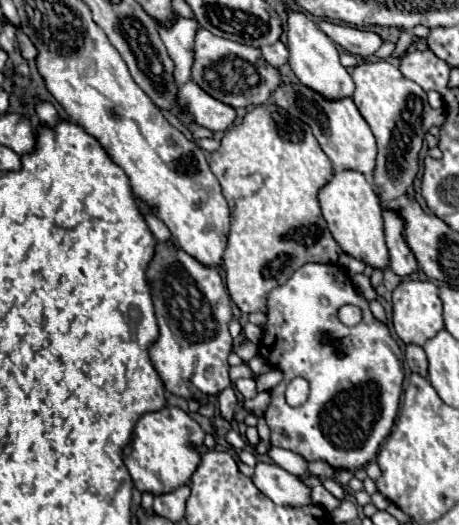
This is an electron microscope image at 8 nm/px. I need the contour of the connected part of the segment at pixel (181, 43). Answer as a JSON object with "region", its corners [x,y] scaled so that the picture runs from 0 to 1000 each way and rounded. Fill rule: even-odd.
{"region":[[[383,32],[383,44],[370,55],[344,51],[344,63],[375,109],[375,116],[383,120],[379,131],[379,147],[388,154],[388,162],[414,154],[414,131],[423,120],[423,105],[418,105],[418,86],[423,86],[423,63],[427,63],[427,40],[418,36],[401,36],[401,32]]]}

